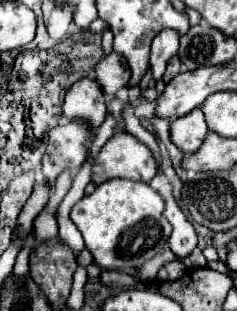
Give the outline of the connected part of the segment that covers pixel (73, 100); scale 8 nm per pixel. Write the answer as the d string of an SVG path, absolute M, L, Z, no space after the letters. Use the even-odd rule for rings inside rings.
M80 78L74 82L66 92L62 114L68 120L82 118L92 128L100 126L106 118L106 98L100 84L96 84L94 78Z

